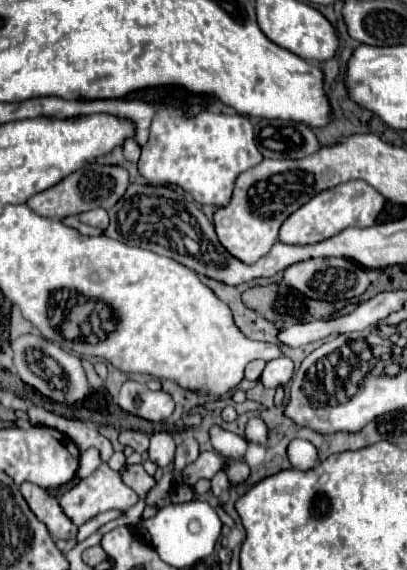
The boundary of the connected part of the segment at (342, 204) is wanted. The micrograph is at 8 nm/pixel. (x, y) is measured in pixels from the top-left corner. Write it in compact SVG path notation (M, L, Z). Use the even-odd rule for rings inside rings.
M351 180L351 182L345 182L335 188L319 192L307 204L303 204L297 212L293 212L283 222L283 226L279 230L279 240L283 244L317 244L351 226L367 228L367 226L375 224L383 206L385 206L385 198L375 188L371 188L363 180Z

